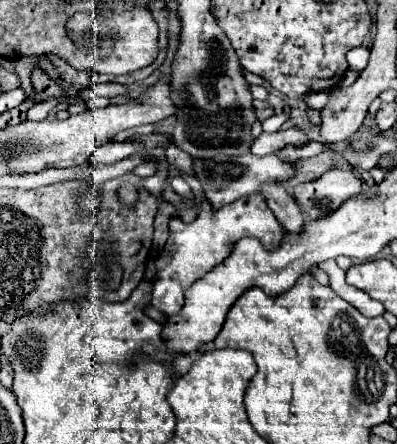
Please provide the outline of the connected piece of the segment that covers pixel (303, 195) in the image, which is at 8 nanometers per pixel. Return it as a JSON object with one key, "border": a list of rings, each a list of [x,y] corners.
{"border":[[[333,168],[327,170],[321,178],[299,184],[293,188],[293,196],[297,204],[301,204],[309,216],[309,220],[319,218],[319,214],[327,214],[349,196],[361,192],[361,180],[351,170]]]}

